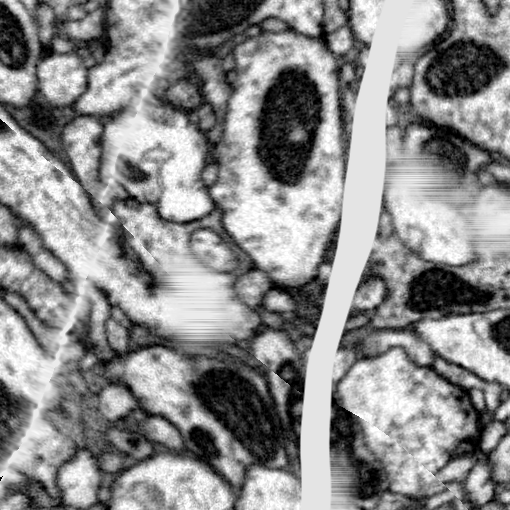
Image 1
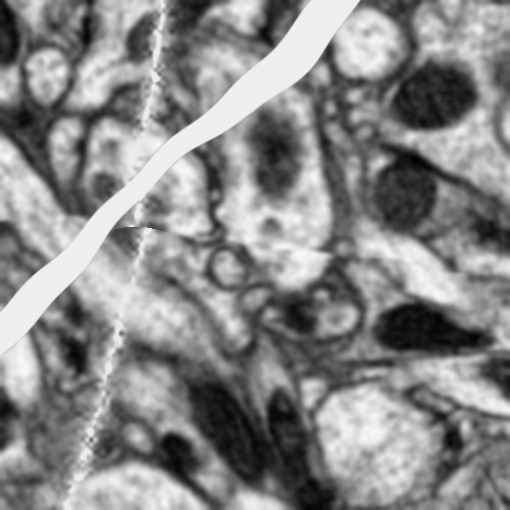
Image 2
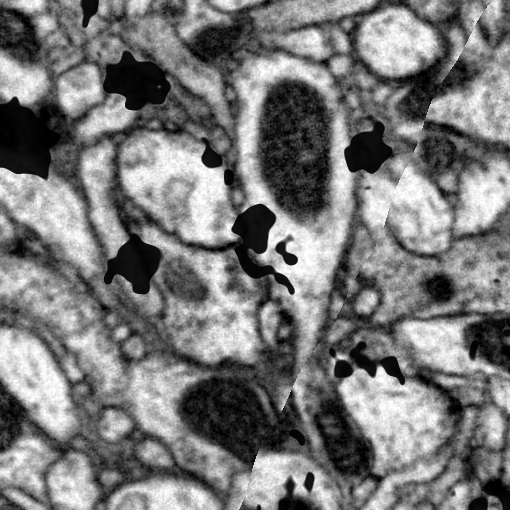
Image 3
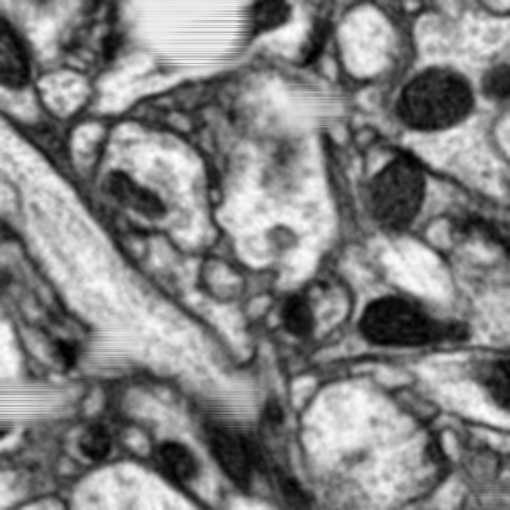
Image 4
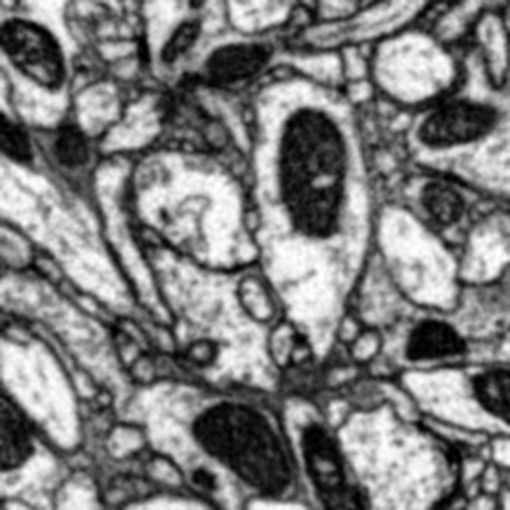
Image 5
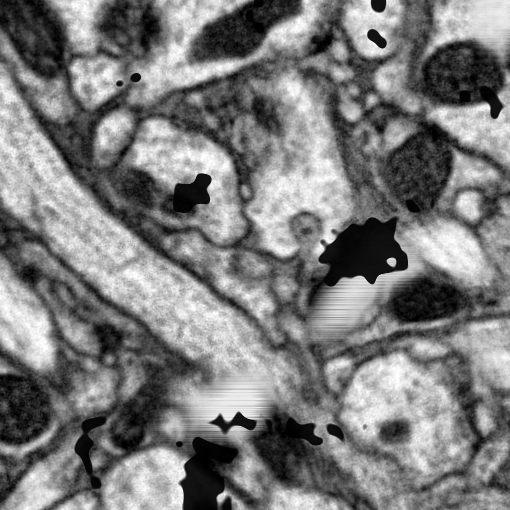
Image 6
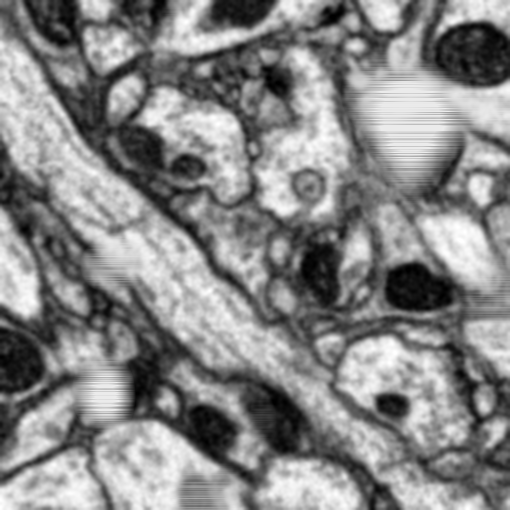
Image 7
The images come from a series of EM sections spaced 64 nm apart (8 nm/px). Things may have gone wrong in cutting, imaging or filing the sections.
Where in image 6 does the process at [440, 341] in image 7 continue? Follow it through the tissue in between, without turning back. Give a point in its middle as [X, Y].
[425, 347]

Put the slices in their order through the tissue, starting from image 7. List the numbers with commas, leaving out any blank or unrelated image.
7, 6, 4, 2, 1, 5, 3

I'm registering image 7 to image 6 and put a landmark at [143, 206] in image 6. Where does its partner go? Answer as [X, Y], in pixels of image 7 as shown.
[153, 165]

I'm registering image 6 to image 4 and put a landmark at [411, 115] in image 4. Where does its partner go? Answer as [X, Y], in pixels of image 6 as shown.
[434, 91]

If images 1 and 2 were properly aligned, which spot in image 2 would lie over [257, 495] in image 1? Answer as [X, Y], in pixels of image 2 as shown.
[235, 508]

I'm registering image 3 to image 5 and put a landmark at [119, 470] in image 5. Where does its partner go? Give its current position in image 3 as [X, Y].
[111, 450]

